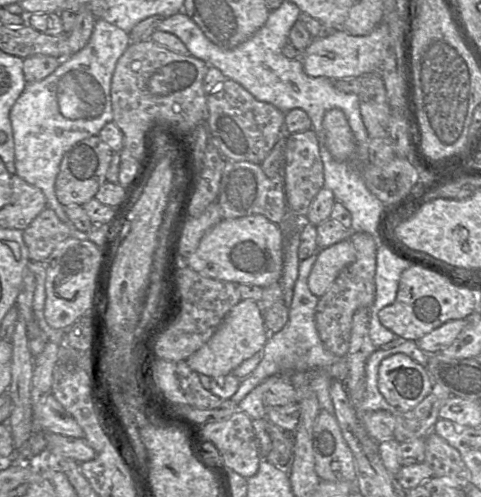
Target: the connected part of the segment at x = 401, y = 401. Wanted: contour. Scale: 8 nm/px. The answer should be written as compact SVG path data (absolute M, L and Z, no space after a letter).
M397 353L381 362L378 387L391 406L407 412L430 394L433 382L425 367L408 355Z

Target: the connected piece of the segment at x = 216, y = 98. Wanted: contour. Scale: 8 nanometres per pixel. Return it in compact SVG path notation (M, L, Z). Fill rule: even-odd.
M226 79L214 92L207 95L207 107L206 125L210 141L226 160L261 165L284 134L285 114L272 104L258 101L233 80Z

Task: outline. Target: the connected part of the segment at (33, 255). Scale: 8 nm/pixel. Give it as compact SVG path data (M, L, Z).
M46 207L23 233L30 261L46 262L58 245L70 236L70 228L58 218L54 210Z

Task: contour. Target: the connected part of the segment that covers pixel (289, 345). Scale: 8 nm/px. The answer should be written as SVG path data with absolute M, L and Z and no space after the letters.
M317 251L309 258L299 262L298 276L293 288L293 299L288 309L288 320L285 326L275 334L267 330L267 341L263 348L263 357L254 371L241 379L239 389L230 398L239 403L256 386L272 376L288 377L293 372L312 374L308 376L308 387L317 396L322 410L334 414L334 406L330 397L330 385L336 379L345 384L349 368L345 357L331 353L322 343L315 325L315 309L319 298L311 293L308 288L308 276L320 252Z

